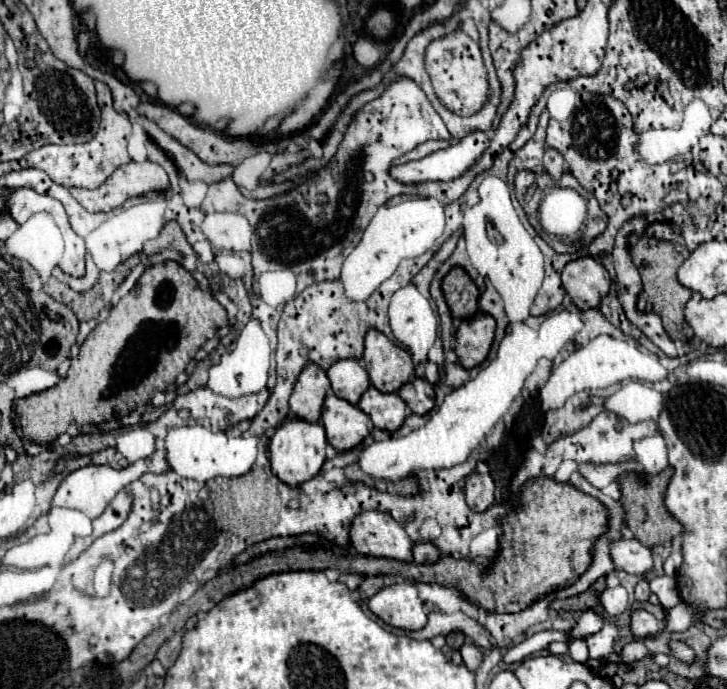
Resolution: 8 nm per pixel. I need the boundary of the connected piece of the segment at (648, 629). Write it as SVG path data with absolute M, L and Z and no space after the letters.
M637 610L631 614L631 632L639 638L647 638L647 636L655 636L661 630L661 622L645 612L645 610Z

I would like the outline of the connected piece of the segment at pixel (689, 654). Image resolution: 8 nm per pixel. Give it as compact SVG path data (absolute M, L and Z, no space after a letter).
M671 644L671 650L683 662L693 662L695 660L695 652L689 646L685 646L685 644Z

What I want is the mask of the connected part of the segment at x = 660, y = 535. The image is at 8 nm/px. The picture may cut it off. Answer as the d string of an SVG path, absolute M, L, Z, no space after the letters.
M669 466L655 476L641 474L641 480L639 480L637 472L625 472L617 478L617 482L621 484L621 504L625 510L625 522L627 522L629 530L633 532L633 536L647 548L653 548L657 544L665 544L667 540L681 534L681 530L683 530L681 522L677 518L673 518L663 504L663 496L665 496L665 490L667 490L671 476L673 476L673 468Z

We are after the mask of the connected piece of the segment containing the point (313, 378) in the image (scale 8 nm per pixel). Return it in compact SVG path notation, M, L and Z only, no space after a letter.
M309 362L299 374L295 382L295 390L289 398L291 412L307 422L319 422L323 400L329 390L331 390L331 382L327 380L325 370L319 364Z

